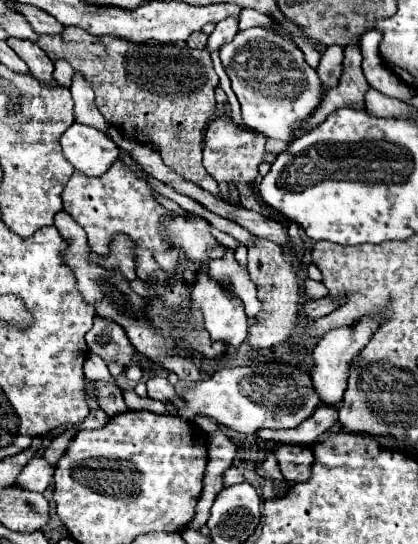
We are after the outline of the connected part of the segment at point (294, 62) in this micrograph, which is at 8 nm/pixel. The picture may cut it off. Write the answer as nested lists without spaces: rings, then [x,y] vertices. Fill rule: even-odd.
[[[266,28],[240,30],[232,42],[220,48],[220,58],[242,106],[242,120],[254,132],[292,142],[292,130],[320,106],[324,90],[318,72],[306,64],[302,50],[294,42]]]

